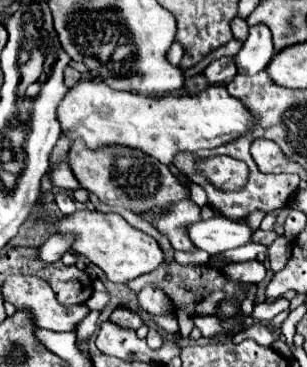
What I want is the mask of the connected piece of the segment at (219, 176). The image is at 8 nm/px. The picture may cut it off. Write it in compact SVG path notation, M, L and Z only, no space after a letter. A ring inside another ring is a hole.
M217 156L217 158L209 158L209 160L201 160L197 162L201 174L215 186L221 190L239 190L247 176L247 164L239 162L235 158L229 156Z

